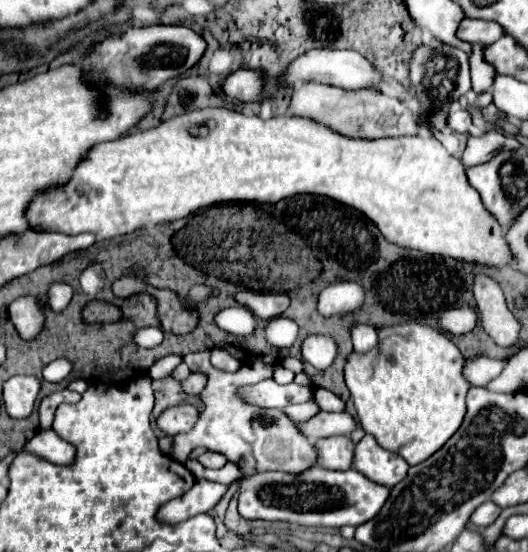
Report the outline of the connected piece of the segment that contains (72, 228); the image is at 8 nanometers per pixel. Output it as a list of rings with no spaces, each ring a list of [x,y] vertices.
[[[198,109],[198,111],[188,111],[184,115],[176,115],[164,123],[160,123],[154,129],[146,129],[146,131],[138,131],[132,133],[130,137],[120,137],[114,141],[106,141],[106,143],[98,143],[94,145],[82,159],[80,163],[74,167],[72,171],[72,179],[64,185],[64,187],[56,187],[48,189],[46,195],[36,195],[30,205],[26,207],[26,221],[32,229],[36,231],[58,231],[58,233],[66,233],[66,235],[78,235],[78,233],[94,233],[98,241],[108,239],[108,237],[118,237],[118,235],[126,235],[132,233],[140,227],[144,227],[146,223],[168,223],[168,221],[176,221],[182,219],[186,215],[190,215],[192,211],[200,209],[200,207],[210,207],[214,203],[224,203],[224,201],[258,201],[258,203],[276,203],[280,199],[298,195],[298,193],[316,193],[316,195],[324,195],[330,197],[334,201],[340,201],[348,207],[358,209],[360,213],[364,213],[370,221],[374,221],[374,225],[380,229],[380,233],[394,245],[404,247],[404,249],[416,249],[428,255],[442,255],[442,257],[452,257],[456,261],[466,261],[466,263],[478,263],[478,265],[488,265],[488,267],[504,267],[510,265],[512,253],[510,247],[504,239],[504,231],[498,223],[498,219],[488,213],[480,201],[480,195],[476,193],[476,189],[468,183],[464,167],[460,163],[460,159],[454,159],[444,145],[434,139],[434,137],[384,137],[384,139],[348,139],[344,135],[336,135],[334,131],[330,131],[328,127],[322,127],[318,123],[312,123],[308,119],[296,119],[296,117],[274,117],[268,121],[262,121],[256,115],[244,115],[238,111],[230,111],[230,109]]]

